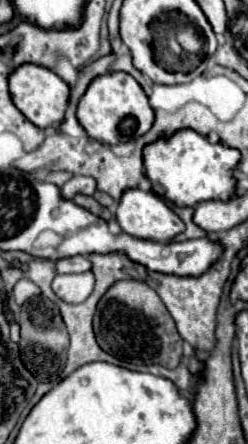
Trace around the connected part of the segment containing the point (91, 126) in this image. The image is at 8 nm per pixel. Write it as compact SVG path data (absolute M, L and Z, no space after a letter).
M112 71L92 79L92 83L88 85L86 93L78 103L76 117L92 139L100 139L104 143L114 145L114 143L126 143L138 135L144 135L152 127L154 111L148 105L146 93L142 91L142 87L134 77L130 77L128 73Z

